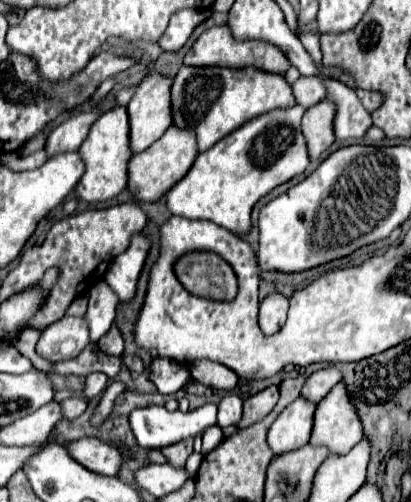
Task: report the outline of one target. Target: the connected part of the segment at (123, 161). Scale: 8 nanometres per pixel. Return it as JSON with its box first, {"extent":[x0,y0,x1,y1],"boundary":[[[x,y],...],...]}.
{"extent":[75,106,131,202],"boundary":[[[123,106],[103,112],[91,126],[89,136],[79,148],[85,172],[75,186],[75,196],[85,202],[103,202],[117,196],[127,184],[127,162],[131,158],[129,150],[129,122],[127,110]]]}

